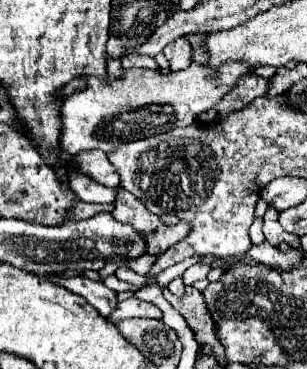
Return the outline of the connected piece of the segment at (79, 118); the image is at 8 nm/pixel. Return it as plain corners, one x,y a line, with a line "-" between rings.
190,64
184,70
160,74
146,68
128,68
122,70
122,78
88,78
88,86
82,92
68,96
60,108
60,152
74,156
82,150
104,150
106,154
114,152
118,144
142,140
168,132
170,128
190,126
196,122
196,116
204,110
216,106
216,102
234,88
236,80
250,70
240,64
224,64
218,72
218,78
208,78
208,70

